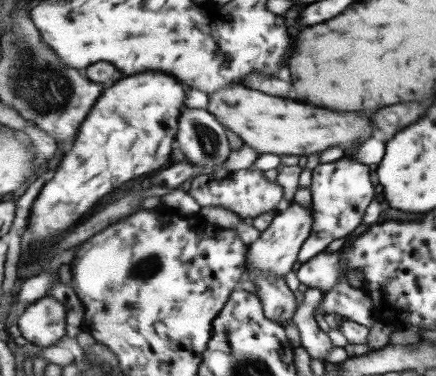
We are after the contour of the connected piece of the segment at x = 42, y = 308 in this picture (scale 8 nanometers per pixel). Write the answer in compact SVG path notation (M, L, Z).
M44 297L30 305L20 317L18 327L21 335L40 347L56 345L67 330L68 307L56 297Z

